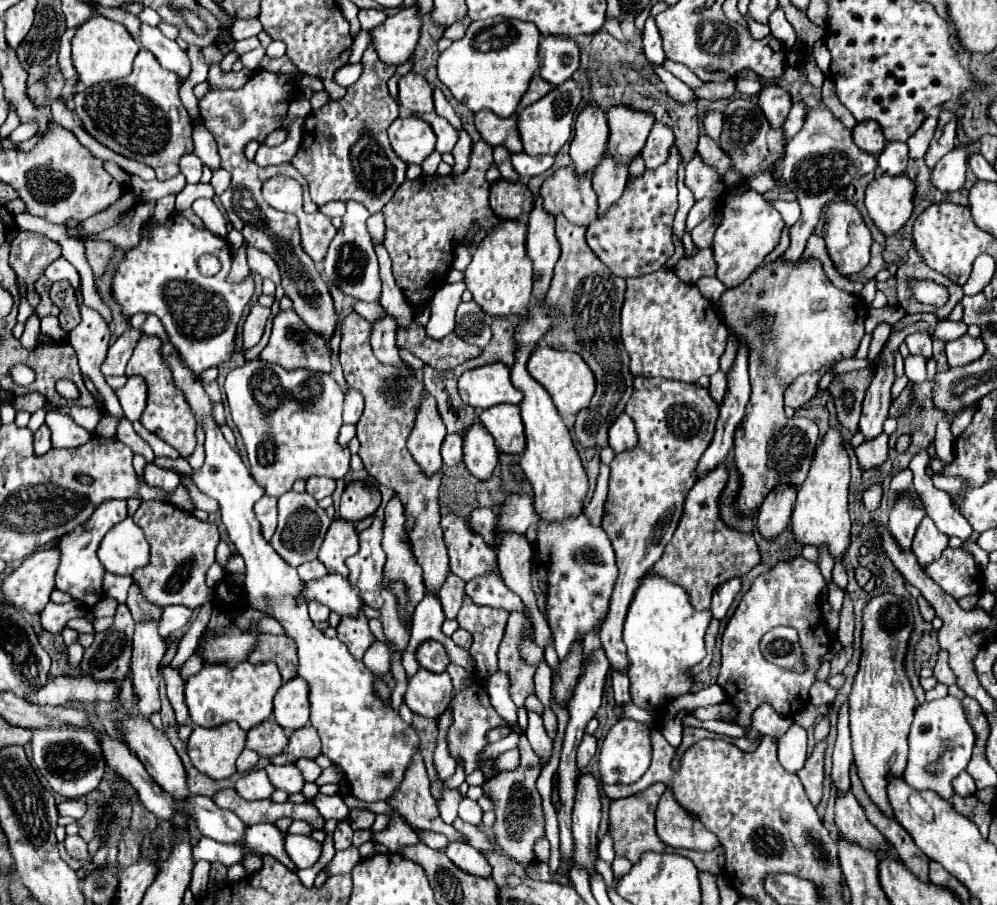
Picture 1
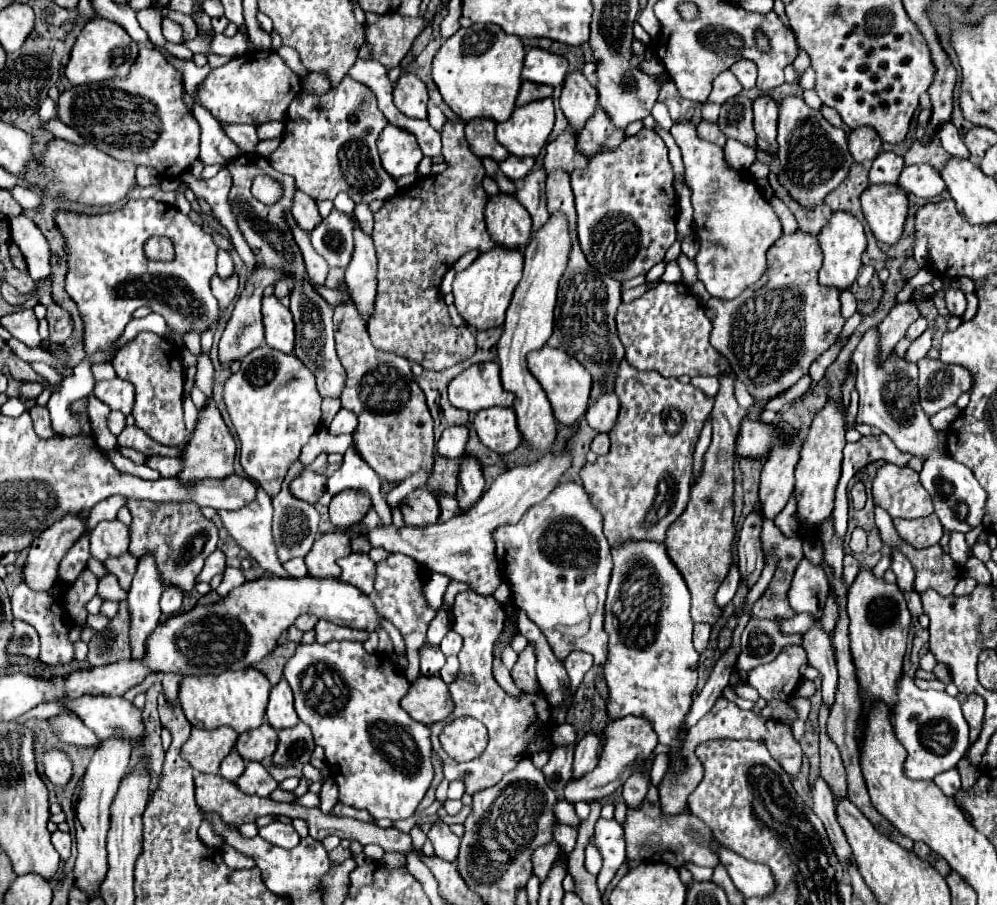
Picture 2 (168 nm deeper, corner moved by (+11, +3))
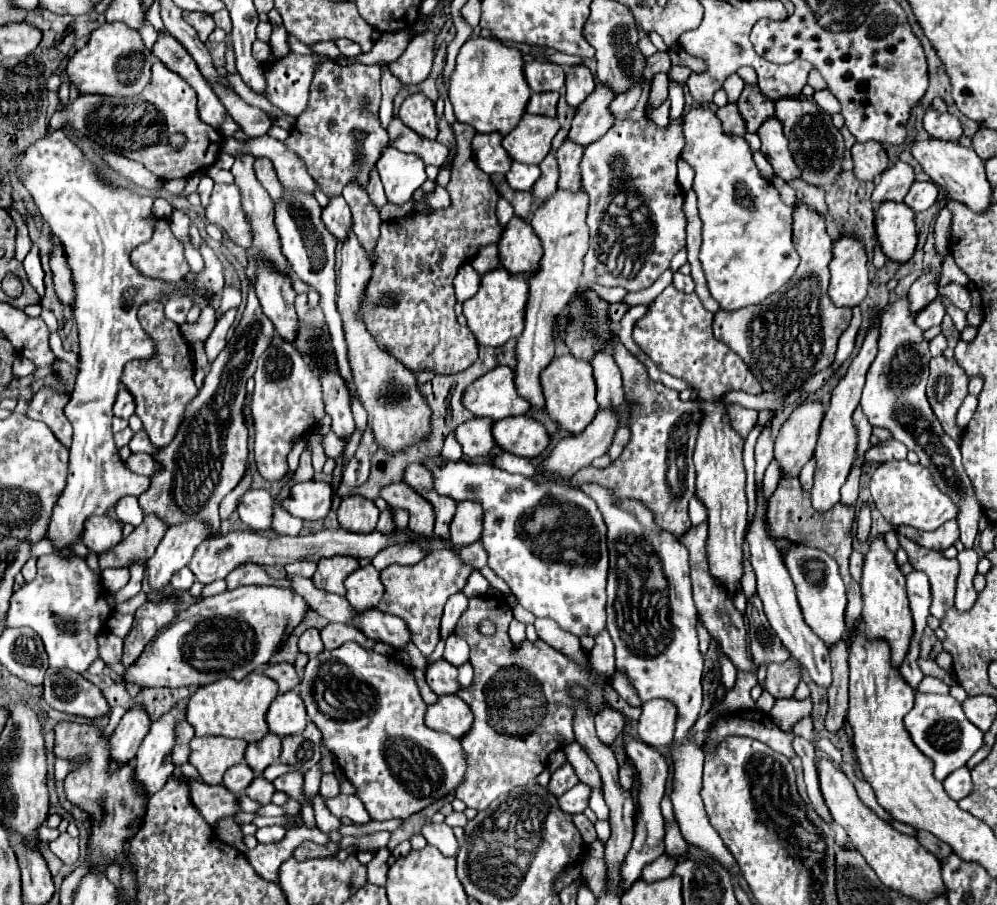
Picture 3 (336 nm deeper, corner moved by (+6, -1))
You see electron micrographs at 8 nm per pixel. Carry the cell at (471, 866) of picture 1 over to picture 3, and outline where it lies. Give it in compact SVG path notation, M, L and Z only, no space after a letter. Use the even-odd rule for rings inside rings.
M428 822L422 828L422 836L428 840L428 844L436 846L442 854L448 858L454 858L458 854L458 840L448 824L432 824Z

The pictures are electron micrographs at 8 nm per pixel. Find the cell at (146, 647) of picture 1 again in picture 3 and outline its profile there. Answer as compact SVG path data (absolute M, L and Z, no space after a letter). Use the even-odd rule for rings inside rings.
M184 522L170 528L144 568L150 590L162 594L172 576L190 564L194 550L208 536L210 528L202 522Z

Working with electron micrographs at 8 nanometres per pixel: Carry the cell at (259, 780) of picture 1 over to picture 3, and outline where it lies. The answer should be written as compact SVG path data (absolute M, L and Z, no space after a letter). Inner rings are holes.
M262 774L256 776L252 780L252 784L246 788L246 796L252 798L252 800L256 800L256 802L262 802L262 804L268 804L274 792L276 792L274 784L270 780L266 780Z

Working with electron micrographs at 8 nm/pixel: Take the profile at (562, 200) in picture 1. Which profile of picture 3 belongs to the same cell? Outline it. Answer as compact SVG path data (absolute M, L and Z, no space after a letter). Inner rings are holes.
M596 86L594 94L586 98L586 102L582 102L584 106L578 106L568 138L578 146L588 146L598 138L602 138L608 132L608 128L614 124L614 118L610 118L608 110L608 104L612 100L614 94L610 94L606 86Z

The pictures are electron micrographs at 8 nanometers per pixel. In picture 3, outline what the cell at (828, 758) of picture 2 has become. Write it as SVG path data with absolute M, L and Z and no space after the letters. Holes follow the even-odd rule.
M838 642L832 656L832 684L828 688L828 712L826 712L826 730L838 734L846 716L848 706L848 650L846 642Z

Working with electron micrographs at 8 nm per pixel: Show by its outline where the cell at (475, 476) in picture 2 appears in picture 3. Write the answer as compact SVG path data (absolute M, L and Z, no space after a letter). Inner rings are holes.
M458 502L454 520L450 524L450 538L460 546L476 542L482 534L482 518L484 510L480 502Z

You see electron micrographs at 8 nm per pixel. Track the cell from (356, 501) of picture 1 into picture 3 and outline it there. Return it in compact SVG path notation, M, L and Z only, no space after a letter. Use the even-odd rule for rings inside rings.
M352 494L340 502L336 514L338 514L338 522L344 530L366 532L366 530L376 528L380 510L376 508L376 504L372 500L362 498L358 494Z

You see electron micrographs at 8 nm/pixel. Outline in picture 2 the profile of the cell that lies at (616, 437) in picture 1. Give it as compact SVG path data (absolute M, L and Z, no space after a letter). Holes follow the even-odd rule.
M615 392L609 394L601 394L601 398L597 398L597 402L593 402L585 414L589 426L597 432L609 432L617 420L619 414L619 400Z

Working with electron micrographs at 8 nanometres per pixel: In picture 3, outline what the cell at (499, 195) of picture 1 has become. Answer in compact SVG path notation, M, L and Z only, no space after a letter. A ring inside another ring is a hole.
M514 216L498 242L500 250L500 264L508 272L524 272L530 274L538 268L538 260L542 258L540 238L534 234L534 228L528 220Z

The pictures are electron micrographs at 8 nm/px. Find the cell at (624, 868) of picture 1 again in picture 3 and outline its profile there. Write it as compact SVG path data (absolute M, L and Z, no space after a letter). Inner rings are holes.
M660 856L660 858L656 858L654 862L650 862L650 864L642 870L642 880L646 880L646 882L654 882L654 880L668 878L668 876L672 876L676 864L678 864L676 858L666 856L664 862L662 862L662 856Z

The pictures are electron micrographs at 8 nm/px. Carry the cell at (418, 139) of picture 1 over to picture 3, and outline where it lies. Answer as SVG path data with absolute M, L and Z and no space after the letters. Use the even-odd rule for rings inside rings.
M392 146L382 152L376 168L382 178L386 198L394 204L408 202L414 190L420 188L426 180L422 158L418 154L400 152Z

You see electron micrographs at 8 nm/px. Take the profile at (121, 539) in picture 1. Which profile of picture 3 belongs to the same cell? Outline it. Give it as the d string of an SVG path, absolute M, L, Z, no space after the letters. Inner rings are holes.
M94 516L86 522L82 542L96 554L102 554L122 542L122 524L108 516Z

